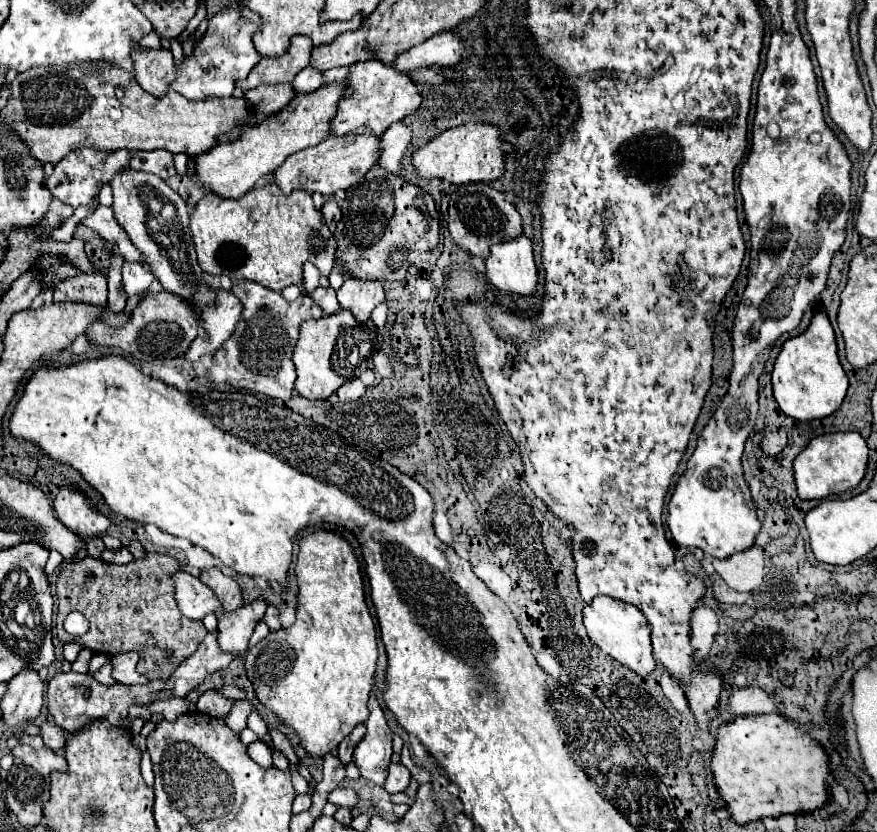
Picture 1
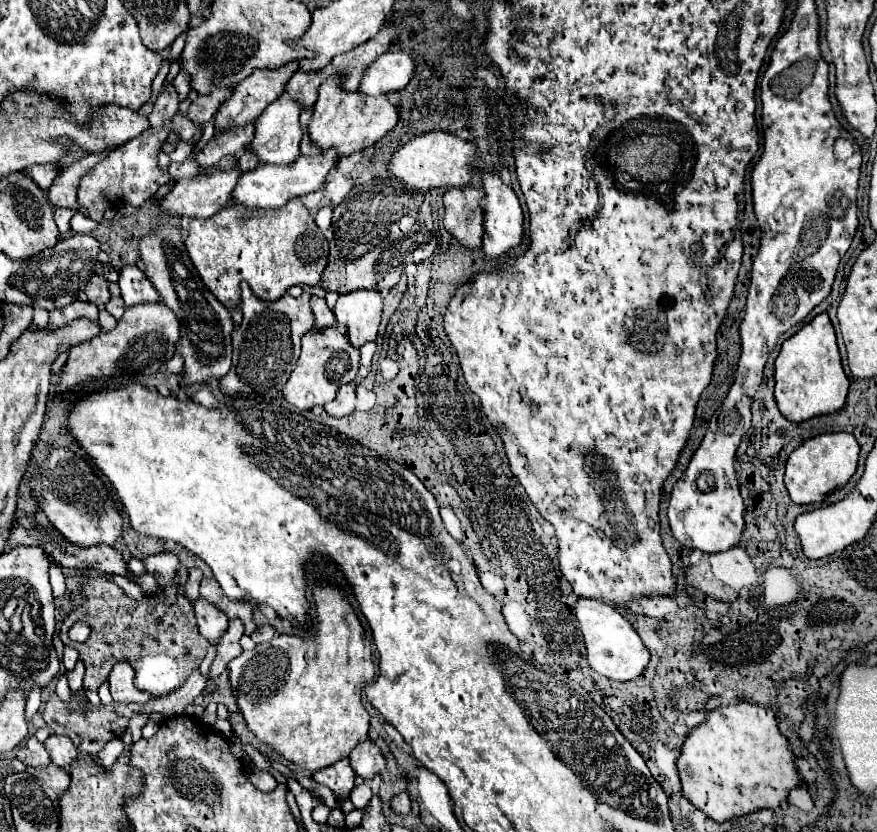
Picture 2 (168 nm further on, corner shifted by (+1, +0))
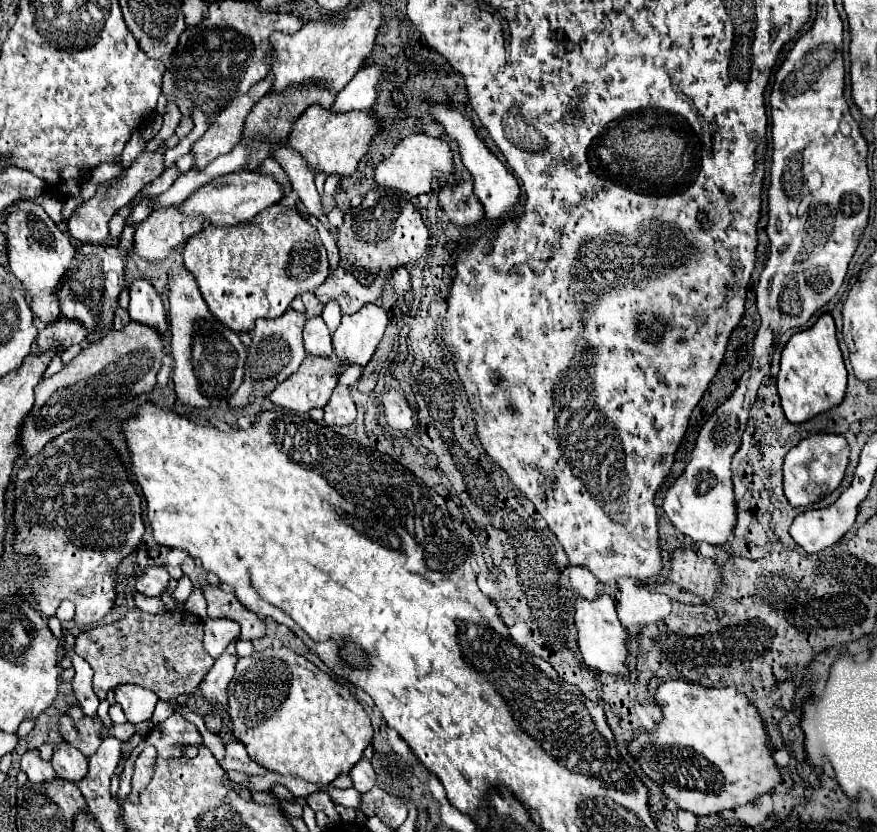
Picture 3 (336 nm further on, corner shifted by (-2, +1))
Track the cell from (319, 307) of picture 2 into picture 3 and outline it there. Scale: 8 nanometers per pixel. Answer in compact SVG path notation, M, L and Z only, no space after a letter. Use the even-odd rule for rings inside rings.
M315 315L305 323L303 343L305 343L305 349L309 355L331 355L333 353L331 331L325 325L321 315Z

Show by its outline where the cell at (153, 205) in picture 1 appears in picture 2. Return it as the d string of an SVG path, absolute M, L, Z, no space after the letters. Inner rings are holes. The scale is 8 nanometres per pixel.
M168 220L162 222L164 224L160 224L160 230L150 232L150 236L140 240L140 254L142 262L146 264L146 276L158 290L162 304L168 306L180 320L180 340L176 344L176 352L184 358L184 384L206 384L216 390L220 376L226 376L230 370L234 324L230 312L212 296L212 292L208 292L190 258L186 256L182 230Z

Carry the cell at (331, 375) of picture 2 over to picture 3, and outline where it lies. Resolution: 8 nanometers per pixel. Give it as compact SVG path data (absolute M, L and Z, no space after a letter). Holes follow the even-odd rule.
M309 355L301 363L301 367L269 395L269 399L273 401L273 405L283 407L293 413L309 413L315 407L325 407L333 389L337 387L337 379L341 375L339 365L341 363L335 359L335 355L331 355L331 357L311 357Z

